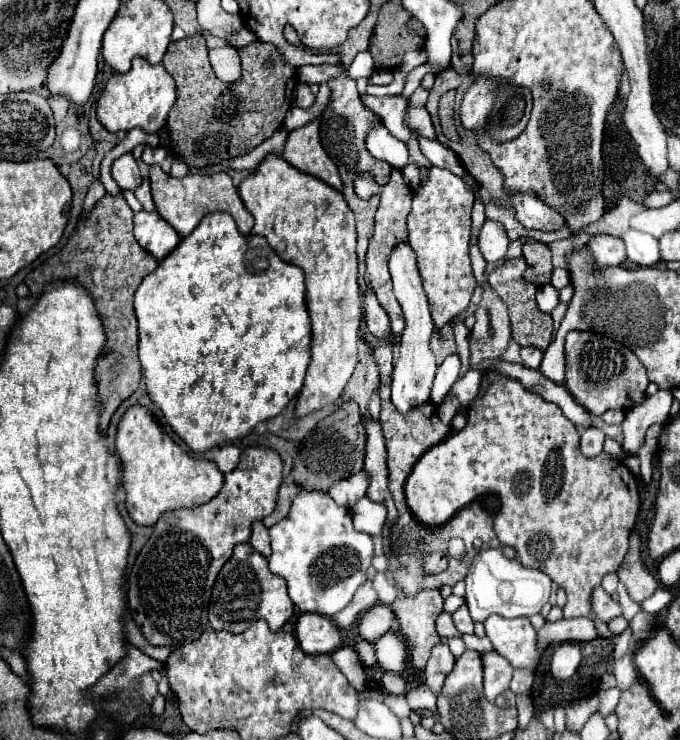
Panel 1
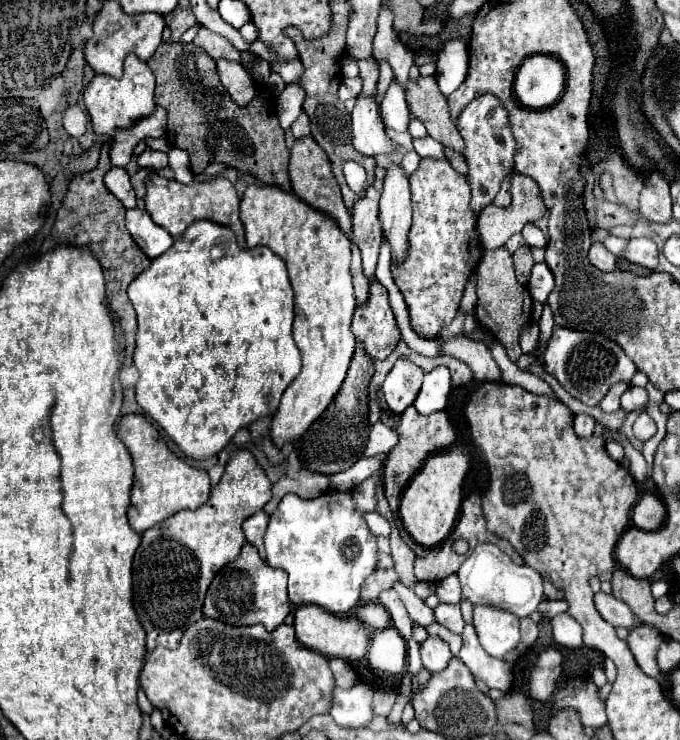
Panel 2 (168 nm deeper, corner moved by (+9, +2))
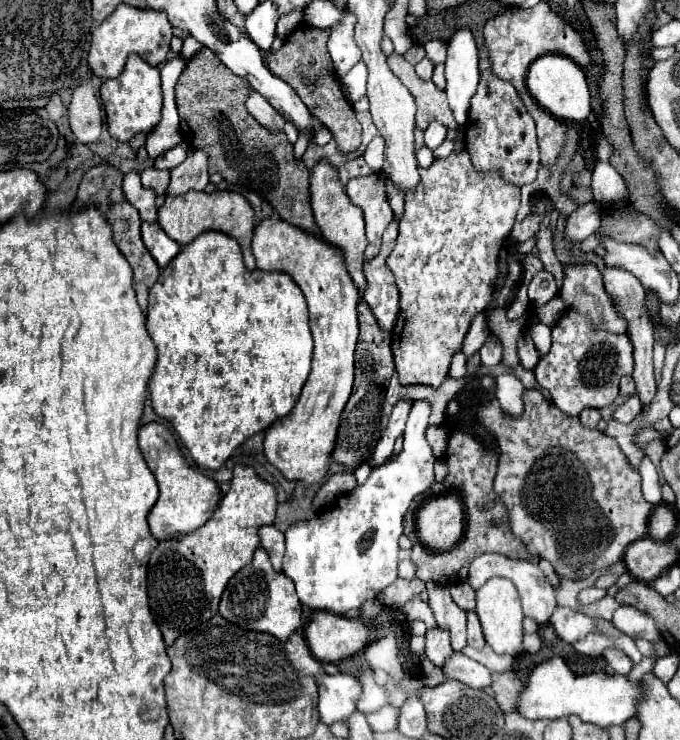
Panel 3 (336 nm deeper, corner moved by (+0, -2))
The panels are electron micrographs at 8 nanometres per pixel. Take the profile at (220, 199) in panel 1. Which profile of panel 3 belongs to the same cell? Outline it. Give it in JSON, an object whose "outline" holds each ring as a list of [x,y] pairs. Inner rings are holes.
{"outline":[[[189,190],[183,196],[167,196],[165,204],[159,208],[157,222],[167,232],[167,236],[179,244],[189,244],[195,236],[199,236],[201,232],[207,232],[207,230],[225,232],[239,242],[245,268],[247,270],[255,268],[255,258],[251,252],[251,238],[253,238],[253,230],[255,230],[255,212],[249,206],[249,202],[237,192],[219,192],[217,190],[213,194],[205,194],[205,192]]]}

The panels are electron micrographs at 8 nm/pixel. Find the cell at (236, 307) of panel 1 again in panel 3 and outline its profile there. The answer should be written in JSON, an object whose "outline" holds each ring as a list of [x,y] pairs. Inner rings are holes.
{"outline":[[[215,230],[203,232],[191,244],[183,246],[181,252],[175,256],[175,260],[167,268],[161,270],[159,280],[149,290],[147,328],[149,328],[149,334],[151,334],[151,338],[153,338],[155,346],[157,346],[157,352],[159,352],[155,372],[153,372],[151,380],[149,380],[149,394],[151,394],[153,410],[155,410],[157,416],[161,416],[161,418],[171,422],[171,426],[175,428],[179,438],[183,440],[183,444],[189,450],[189,454],[193,456],[193,460],[201,468],[207,468],[207,470],[219,470],[227,462],[231,452],[239,444],[243,444],[249,436],[267,430],[275,420],[279,420],[281,416],[287,416],[295,408],[295,404],[297,404],[297,400],[301,396],[301,388],[307,382],[309,372],[311,372],[313,338],[311,338],[311,330],[309,330],[309,316],[307,316],[307,304],[305,304],[303,292],[283,272],[261,272],[261,270],[249,272],[243,266],[243,256],[241,256],[237,240],[233,240],[227,234],[215,232]]]}

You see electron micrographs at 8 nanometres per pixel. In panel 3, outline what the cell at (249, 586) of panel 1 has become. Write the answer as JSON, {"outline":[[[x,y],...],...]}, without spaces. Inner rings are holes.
{"outline":[[[257,548],[253,562],[233,576],[219,604],[219,614],[225,620],[247,630],[271,634],[283,642],[303,624],[301,610],[303,606],[295,594],[293,582],[283,572],[273,570],[271,560],[263,548]]]}

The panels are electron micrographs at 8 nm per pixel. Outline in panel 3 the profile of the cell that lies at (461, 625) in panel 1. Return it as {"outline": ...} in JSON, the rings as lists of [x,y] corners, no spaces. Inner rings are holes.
{"outline":[[[427,582],[429,592],[429,608],[433,612],[435,622],[451,632],[453,650],[463,650],[467,646],[467,628],[465,628],[465,610],[459,608],[449,594],[449,586]]]}

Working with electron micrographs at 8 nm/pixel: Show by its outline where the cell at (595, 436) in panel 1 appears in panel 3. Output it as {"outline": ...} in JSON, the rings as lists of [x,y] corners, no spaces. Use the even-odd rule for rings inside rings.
{"outline":[[[585,408],[585,410],[579,414],[579,420],[581,420],[583,426],[595,428],[597,422],[601,420],[601,416],[599,416],[599,410],[597,410],[597,408]]]}

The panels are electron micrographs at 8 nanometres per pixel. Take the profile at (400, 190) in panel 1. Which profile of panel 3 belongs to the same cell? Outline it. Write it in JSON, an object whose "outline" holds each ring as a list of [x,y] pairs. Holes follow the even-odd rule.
{"outline":[[[369,174],[351,178],[345,186],[351,202],[365,214],[365,234],[373,250],[365,250],[365,258],[371,260],[381,248],[381,234],[393,218],[393,210],[385,198],[383,174]]]}

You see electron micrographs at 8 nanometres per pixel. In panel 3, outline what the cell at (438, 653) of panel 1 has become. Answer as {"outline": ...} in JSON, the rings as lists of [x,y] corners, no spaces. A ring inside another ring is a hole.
{"outline":[[[439,626],[429,628],[425,634],[425,652],[435,666],[443,666],[445,660],[453,654],[453,648],[449,644],[449,632]]]}

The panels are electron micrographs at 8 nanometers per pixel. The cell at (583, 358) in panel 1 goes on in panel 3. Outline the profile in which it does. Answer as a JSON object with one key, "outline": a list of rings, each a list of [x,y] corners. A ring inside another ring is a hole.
{"outline":[[[567,310],[553,326],[551,352],[535,366],[537,382],[551,394],[553,404],[567,416],[577,416],[583,408],[605,408],[619,396],[619,380],[633,372],[633,346],[627,334],[613,334],[595,328],[577,310]]]}

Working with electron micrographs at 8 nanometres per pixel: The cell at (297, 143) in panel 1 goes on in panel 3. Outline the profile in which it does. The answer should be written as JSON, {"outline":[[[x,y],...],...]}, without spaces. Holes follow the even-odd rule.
{"outline":[[[321,160],[313,172],[311,172],[311,208],[313,208],[313,216],[315,216],[315,222],[317,226],[321,228],[323,236],[327,242],[331,242],[333,246],[341,248],[343,250],[343,256],[345,256],[345,266],[347,266],[347,272],[351,274],[353,282],[361,288],[365,288],[367,280],[365,280],[365,274],[363,274],[363,262],[365,262],[365,248],[367,248],[367,238],[365,238],[365,224],[363,224],[363,212],[361,208],[357,208],[345,188],[341,186],[339,178],[337,178],[337,172],[331,164],[327,164],[325,160]]]}

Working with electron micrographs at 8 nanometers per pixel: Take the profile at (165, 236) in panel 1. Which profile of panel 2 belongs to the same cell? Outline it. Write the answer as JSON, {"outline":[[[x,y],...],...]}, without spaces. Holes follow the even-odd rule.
{"outline":[[[140,208],[126,210],[126,228],[132,240],[142,248],[148,258],[160,256],[174,242],[174,238],[164,232],[164,228],[158,228],[158,224],[148,216],[148,212]]]}

